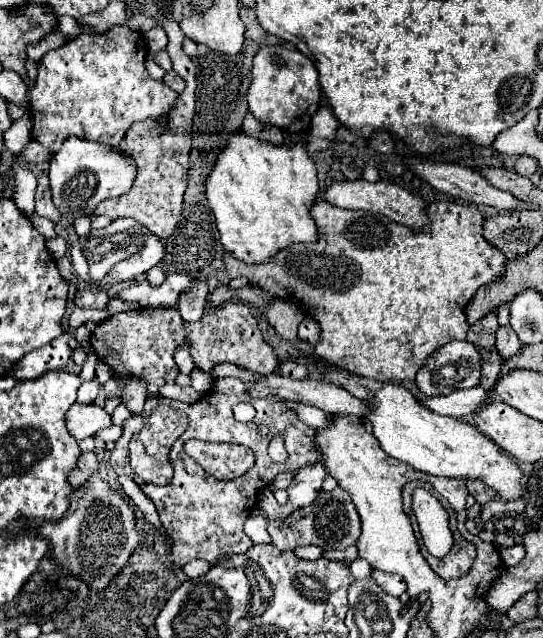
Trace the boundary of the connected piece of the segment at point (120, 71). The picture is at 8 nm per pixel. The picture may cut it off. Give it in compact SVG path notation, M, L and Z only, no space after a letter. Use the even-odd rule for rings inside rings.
M114 26L104 34L96 36L78 36L76 40L66 42L62 48L48 52L38 62L38 78L36 86L30 94L30 112L32 112L32 140L40 142L50 154L56 154L62 142L70 136L80 140L106 144L112 148L120 148L120 142L126 130L140 120L156 120L164 126L168 122L168 114L178 98L178 94L166 86L162 80L154 80L146 68L146 46L142 42L142 34L130 30L128 26Z

